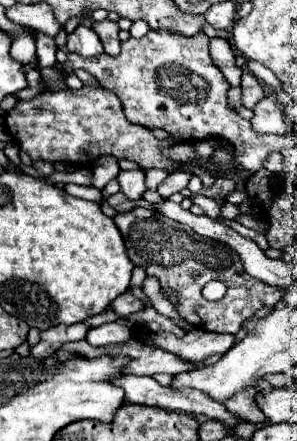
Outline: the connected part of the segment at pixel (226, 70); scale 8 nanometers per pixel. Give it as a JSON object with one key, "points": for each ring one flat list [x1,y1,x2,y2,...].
{"points":[[210,38,210,56,212,56,212,62,226,76,228,84,238,86,242,70,234,64,234,50,230,42,226,38]]}

